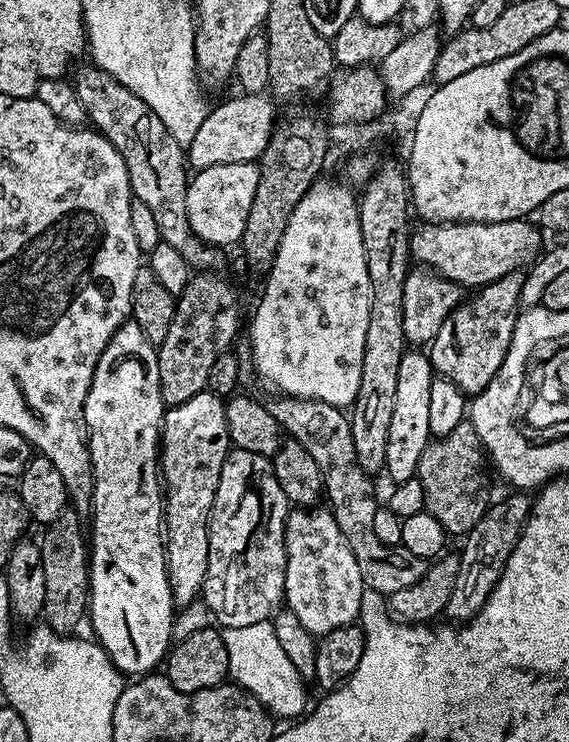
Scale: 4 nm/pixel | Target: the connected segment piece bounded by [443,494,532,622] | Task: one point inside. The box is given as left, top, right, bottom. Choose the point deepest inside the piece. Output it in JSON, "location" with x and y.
{"location":[487,546]}

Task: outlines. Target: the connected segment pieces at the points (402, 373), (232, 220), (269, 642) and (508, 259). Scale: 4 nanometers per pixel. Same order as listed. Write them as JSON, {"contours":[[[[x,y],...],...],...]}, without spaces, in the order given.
{"contours":[[[[420,350],[405,351],[402,362],[398,362],[398,390],[394,390],[394,414],[390,414],[390,438],[386,442],[386,462],[384,472],[392,482],[411,480],[417,475],[419,459],[430,441],[430,417],[426,415],[430,410],[430,386],[434,379],[432,362]]],[[[246,162],[199,169],[189,179],[186,194],[186,214],[192,234],[204,244],[239,245],[246,230],[246,214],[250,214],[250,202],[254,202],[254,190],[258,188],[259,173],[255,163]]],[[[263,620],[254,626],[226,628],[222,635],[228,655],[228,674],[239,687],[250,693],[259,704],[263,704],[273,717],[300,718],[305,715],[309,707],[308,692],[304,689],[307,688],[306,682],[298,670],[294,670],[290,658],[286,658],[271,622]]],[[[531,219],[511,220],[510,222],[494,222],[493,224],[429,224],[419,225],[421,228],[411,233],[410,256],[417,265],[431,270],[438,276],[445,276],[468,290],[479,290],[484,285],[494,282],[506,273],[519,271],[531,265],[541,255],[540,236],[542,232]]]]}

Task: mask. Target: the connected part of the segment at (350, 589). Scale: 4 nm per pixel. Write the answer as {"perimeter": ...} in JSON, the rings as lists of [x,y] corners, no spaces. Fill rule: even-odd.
{"perimeter":[[[324,506],[293,507],[284,523],[284,545],[284,600],[287,611],[295,614],[298,622],[302,622],[302,626],[306,626],[306,630],[310,630],[317,638],[330,630],[357,623],[365,590],[362,574],[331,511]]]}

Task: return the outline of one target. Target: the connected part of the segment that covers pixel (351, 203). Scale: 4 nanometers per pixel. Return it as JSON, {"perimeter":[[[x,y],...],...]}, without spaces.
{"perimeter":[[[324,179],[315,180],[310,190],[302,194],[298,206],[294,206],[286,222],[286,234],[282,234],[282,242],[278,246],[272,267],[266,273],[268,281],[265,282],[264,293],[261,294],[260,301],[256,304],[256,313],[252,316],[252,329],[248,332],[248,340],[252,343],[252,364],[256,367],[257,374],[266,383],[273,384],[280,391],[277,393],[285,397],[297,396],[303,400],[321,400],[330,406],[344,410],[355,404],[358,398],[358,386],[362,382],[362,354],[366,350],[366,326],[370,322],[372,291],[370,290],[370,274],[366,270],[366,250],[362,246],[362,226],[357,195],[347,183],[339,179],[338,181]]]}

